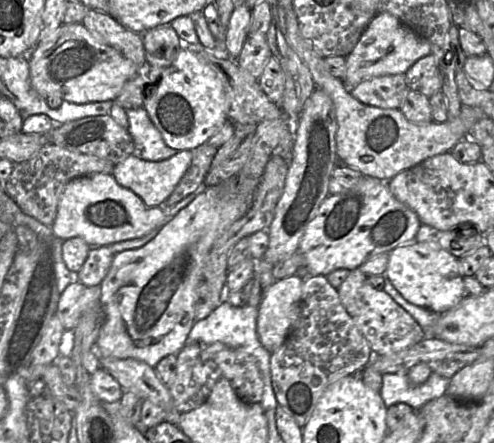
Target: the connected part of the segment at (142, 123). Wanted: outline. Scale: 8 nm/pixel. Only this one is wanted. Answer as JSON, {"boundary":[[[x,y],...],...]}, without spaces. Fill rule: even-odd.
{"boundary":[[[144,107],[128,109],[126,113],[129,121],[128,131],[134,141],[132,155],[146,161],[159,162],[178,152],[167,146]]]}

